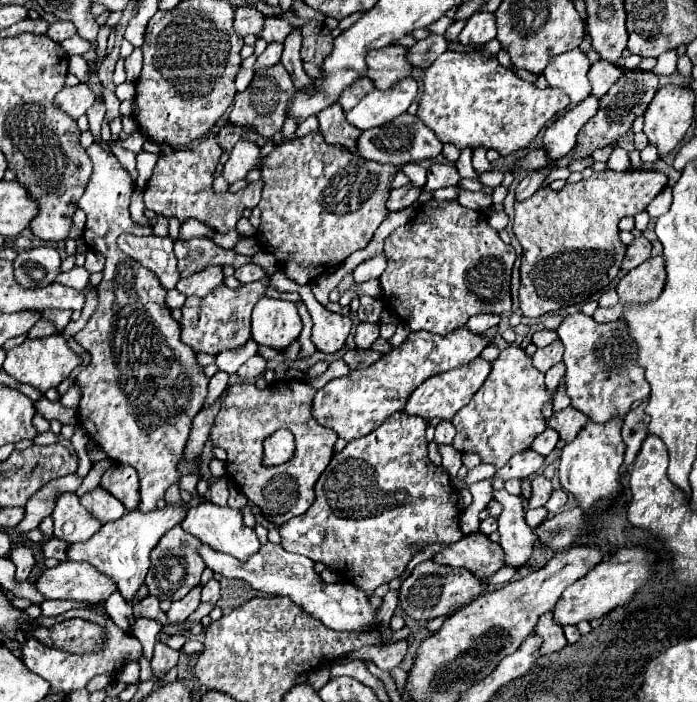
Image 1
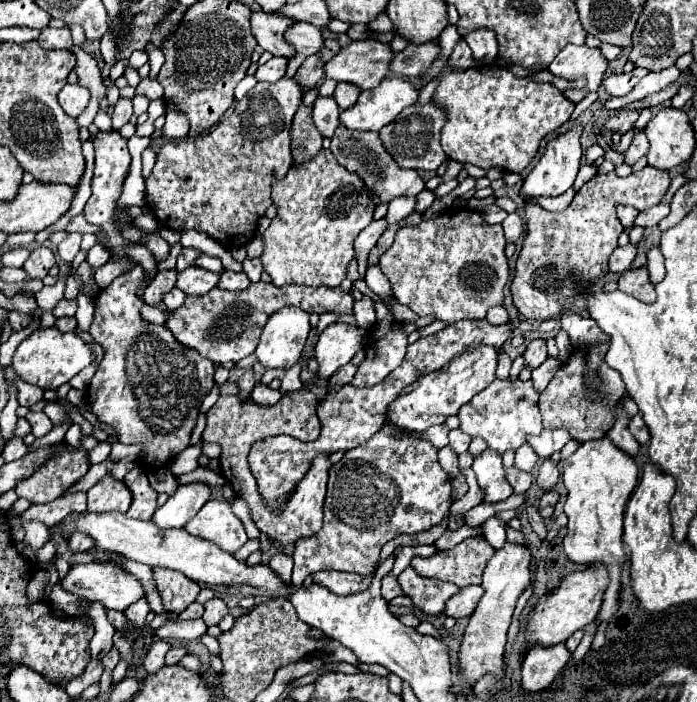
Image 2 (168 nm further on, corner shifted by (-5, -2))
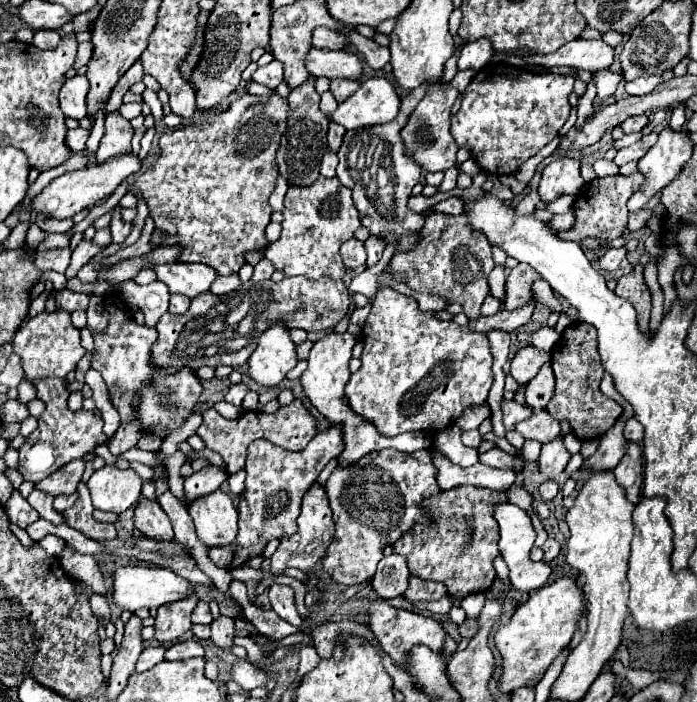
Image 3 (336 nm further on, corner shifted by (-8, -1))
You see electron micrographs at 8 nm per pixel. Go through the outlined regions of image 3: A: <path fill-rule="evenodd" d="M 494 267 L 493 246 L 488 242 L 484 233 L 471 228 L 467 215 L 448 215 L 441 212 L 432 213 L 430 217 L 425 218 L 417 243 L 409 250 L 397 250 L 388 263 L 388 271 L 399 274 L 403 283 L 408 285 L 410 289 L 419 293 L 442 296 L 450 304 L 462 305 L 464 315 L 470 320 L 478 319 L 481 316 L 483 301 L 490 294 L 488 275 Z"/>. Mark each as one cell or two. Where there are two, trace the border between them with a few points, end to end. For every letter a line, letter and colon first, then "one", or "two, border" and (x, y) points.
A: one

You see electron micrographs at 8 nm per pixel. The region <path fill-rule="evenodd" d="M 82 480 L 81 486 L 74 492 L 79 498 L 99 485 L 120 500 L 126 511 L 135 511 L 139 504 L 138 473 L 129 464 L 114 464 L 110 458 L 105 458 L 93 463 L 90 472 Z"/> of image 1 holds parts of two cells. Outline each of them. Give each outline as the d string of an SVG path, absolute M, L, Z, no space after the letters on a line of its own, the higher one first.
M105 458L100 462L95 462L92 464L90 472L88 472L85 479L82 479L83 482L79 486L78 490L74 492L76 496L82 497L86 492L90 492L94 488L100 485L100 480L104 476L104 472L109 470L111 467L114 467L114 462L110 458Z
M115 464L101 479L99 486L103 490L120 500L126 511L135 511L139 504L139 479L134 468L129 464Z

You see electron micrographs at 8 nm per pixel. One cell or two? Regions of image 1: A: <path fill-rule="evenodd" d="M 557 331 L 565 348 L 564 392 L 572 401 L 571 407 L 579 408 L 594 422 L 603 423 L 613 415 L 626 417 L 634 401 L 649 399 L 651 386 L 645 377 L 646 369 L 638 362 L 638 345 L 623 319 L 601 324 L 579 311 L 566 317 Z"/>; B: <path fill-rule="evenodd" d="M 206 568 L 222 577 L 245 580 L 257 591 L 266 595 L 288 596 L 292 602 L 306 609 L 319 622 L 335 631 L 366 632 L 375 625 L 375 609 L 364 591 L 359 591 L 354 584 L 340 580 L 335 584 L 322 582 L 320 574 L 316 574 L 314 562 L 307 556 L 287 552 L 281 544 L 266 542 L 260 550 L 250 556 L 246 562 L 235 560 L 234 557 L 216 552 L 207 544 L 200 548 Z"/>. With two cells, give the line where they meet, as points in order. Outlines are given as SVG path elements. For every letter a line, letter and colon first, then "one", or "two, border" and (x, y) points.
A: one
B: one

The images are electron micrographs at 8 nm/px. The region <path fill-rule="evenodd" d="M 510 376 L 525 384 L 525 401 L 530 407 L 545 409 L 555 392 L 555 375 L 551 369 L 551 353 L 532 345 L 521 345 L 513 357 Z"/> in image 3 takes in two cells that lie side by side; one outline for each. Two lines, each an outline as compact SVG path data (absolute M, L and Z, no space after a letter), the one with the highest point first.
M521 345L513 357L509 375L520 384L530 382L545 363L551 362L551 353L532 345Z
M551 362L542 365L538 374L525 386L526 403L534 410L545 409L555 392L555 375Z

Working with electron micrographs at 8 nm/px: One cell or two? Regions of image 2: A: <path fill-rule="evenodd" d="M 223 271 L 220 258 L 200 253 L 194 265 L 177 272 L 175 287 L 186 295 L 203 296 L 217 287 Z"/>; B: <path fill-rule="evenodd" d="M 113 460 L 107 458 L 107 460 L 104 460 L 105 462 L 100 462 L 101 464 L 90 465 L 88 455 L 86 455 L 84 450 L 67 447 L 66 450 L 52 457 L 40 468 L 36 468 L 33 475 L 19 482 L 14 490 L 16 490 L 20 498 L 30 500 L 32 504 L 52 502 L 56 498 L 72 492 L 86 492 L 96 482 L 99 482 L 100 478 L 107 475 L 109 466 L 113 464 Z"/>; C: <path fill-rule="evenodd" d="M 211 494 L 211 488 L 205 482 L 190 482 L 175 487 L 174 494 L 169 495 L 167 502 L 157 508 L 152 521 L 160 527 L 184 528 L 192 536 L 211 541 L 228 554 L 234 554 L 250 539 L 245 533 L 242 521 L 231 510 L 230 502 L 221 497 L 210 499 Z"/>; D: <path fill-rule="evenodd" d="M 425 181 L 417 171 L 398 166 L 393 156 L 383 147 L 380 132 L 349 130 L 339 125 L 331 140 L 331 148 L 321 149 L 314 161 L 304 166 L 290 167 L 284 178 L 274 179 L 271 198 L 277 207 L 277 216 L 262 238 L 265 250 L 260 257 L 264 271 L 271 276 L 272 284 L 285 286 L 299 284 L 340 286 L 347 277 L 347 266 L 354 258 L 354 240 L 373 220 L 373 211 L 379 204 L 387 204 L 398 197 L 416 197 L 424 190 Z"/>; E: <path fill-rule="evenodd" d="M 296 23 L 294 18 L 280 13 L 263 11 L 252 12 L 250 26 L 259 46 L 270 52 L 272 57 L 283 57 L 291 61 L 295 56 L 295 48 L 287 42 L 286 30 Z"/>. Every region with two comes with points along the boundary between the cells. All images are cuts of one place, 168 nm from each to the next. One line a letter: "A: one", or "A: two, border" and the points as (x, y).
A: two, border (193, 265), (199, 265), (220, 273)
B: two, border (90, 465), (85, 473), (64, 494)
C: two, border (209, 498), (186, 522), (184, 527)
D: two, border (328, 150), (340, 165), (359, 178), (365, 193), (375, 206)
E: one

